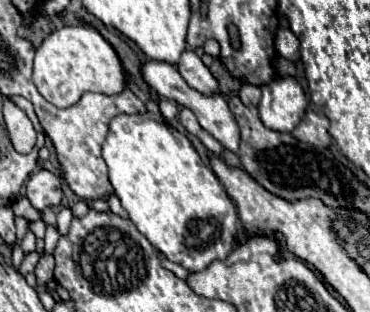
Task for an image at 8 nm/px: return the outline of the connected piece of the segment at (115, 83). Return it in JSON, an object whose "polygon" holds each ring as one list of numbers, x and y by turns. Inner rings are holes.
{"polygon":[[82,25,56,29,36,47,32,79,40,95,62,109,74,105,86,91,116,95,126,89,122,63,112,45,94,27]]}

